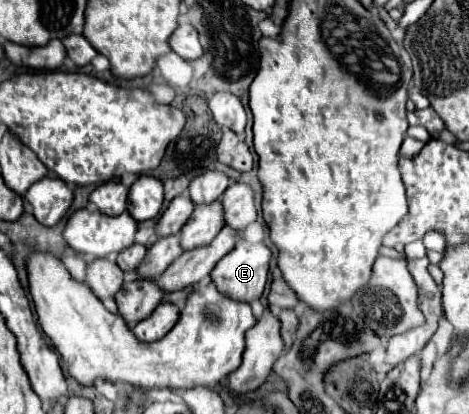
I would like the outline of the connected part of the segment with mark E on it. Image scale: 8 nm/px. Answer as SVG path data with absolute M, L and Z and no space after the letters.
M238 240L234 250L230 250L212 270L212 280L216 284L216 288L220 292L224 292L228 298L234 298L238 302L252 302L258 300L264 292L266 286L266 278L268 278L268 262L270 262L272 252L268 250L268 246L264 246L262 242L258 244L250 244L246 240Z

